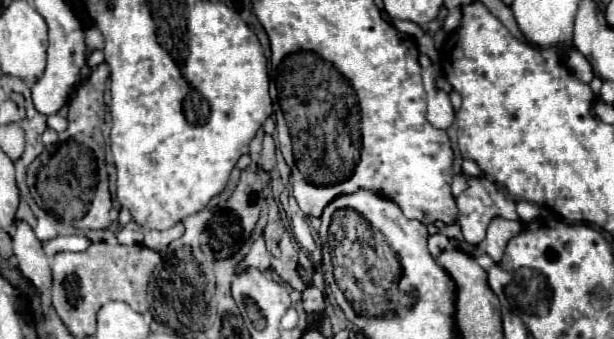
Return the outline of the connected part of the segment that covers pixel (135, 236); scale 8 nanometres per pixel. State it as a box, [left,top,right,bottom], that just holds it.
[116,227,142,245]

